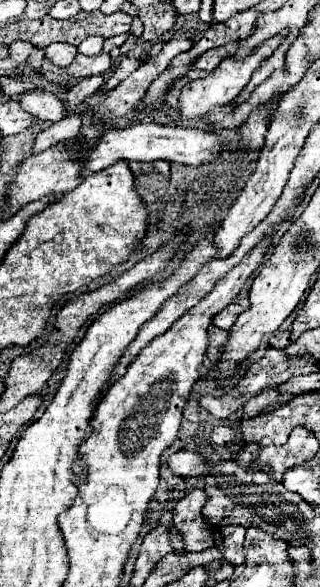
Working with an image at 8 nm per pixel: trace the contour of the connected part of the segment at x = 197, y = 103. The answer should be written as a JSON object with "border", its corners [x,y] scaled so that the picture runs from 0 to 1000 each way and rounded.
{"border":[[[878,55],[878,58],[866,58],[859,65],[841,65],[834,72],[822,72],[822,75],[809,75],[778,95],[766,95],[766,99],[728,99],[722,92],[672,116],[672,123],[659,123],[659,126],[647,126],[641,133],[628,133],[628,136],[603,136],[603,140],[591,140],[572,153],[566,153],[566,170],[559,170],[559,198],[566,201],[634,201],[653,187],[666,187],[666,184],[678,184],[678,181],[703,181],[703,177],[716,177],[722,170],[734,170],[741,164],[747,164],[747,157],[772,147],[772,140],[784,136],[784,126],[816,112],[816,106],[828,102],[828,99],[841,99],[853,89],[859,89],[859,82],[866,78],[878,78],[878,72],[884,72],[884,65],[891,65],[897,58],[891,55]]]}

